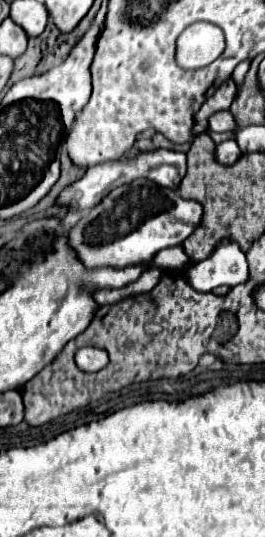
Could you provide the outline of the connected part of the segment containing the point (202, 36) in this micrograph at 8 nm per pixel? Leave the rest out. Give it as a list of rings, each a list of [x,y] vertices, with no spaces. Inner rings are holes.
[[[196,22],[178,38],[176,62],[182,68],[204,68],[224,52],[224,34],[218,26]]]

